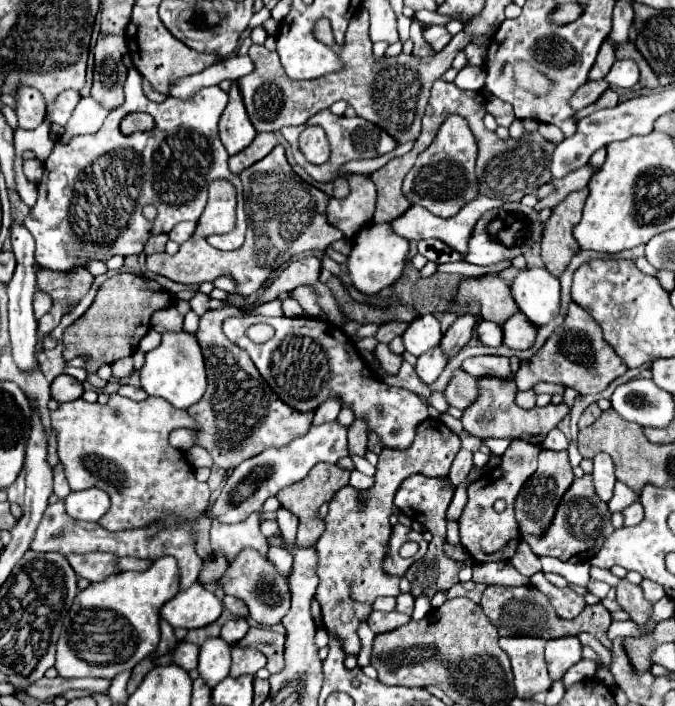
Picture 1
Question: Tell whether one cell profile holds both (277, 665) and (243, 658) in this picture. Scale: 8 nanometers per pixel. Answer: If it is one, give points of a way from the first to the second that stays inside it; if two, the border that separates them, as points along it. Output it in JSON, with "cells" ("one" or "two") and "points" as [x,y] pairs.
{"cells":"two","points":[[232,648],[242,647],[257,649],[257,651],[263,653],[263,655],[265,655],[265,657],[267,658],[266,667]]}

